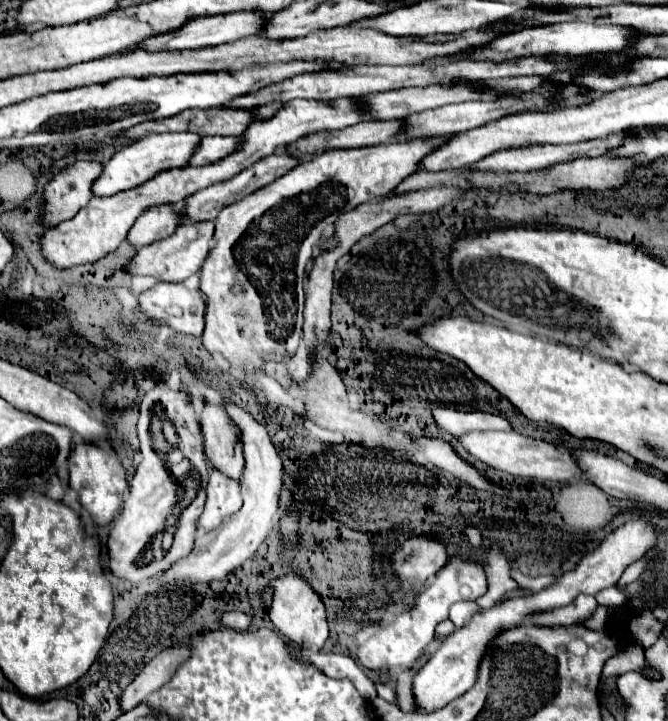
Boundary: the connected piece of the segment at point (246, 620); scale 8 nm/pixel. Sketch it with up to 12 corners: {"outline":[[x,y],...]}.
{"outline":[[241,611],[223,615],[223,623],[235,631],[245,631],[251,617]]}

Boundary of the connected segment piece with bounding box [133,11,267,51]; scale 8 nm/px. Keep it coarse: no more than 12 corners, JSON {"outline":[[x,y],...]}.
{"outline":[[257,11],[199,17],[133,49],[183,51],[261,35]]}

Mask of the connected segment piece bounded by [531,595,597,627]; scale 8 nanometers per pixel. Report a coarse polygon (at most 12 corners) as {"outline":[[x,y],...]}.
{"outline":[[577,595],[561,609],[533,615],[543,627],[581,625],[595,611],[597,601]]}

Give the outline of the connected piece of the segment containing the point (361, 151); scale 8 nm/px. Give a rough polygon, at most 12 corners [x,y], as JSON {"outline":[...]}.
{"outline":[[447,137],[325,151],[223,209],[203,345],[295,355],[313,245]]}

